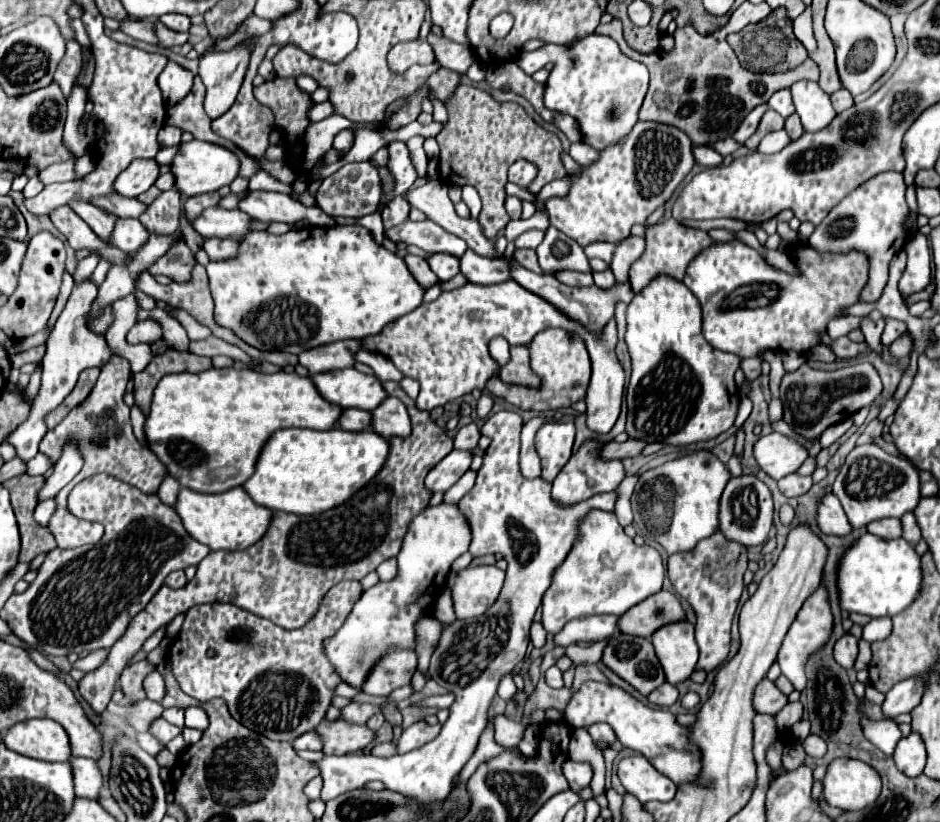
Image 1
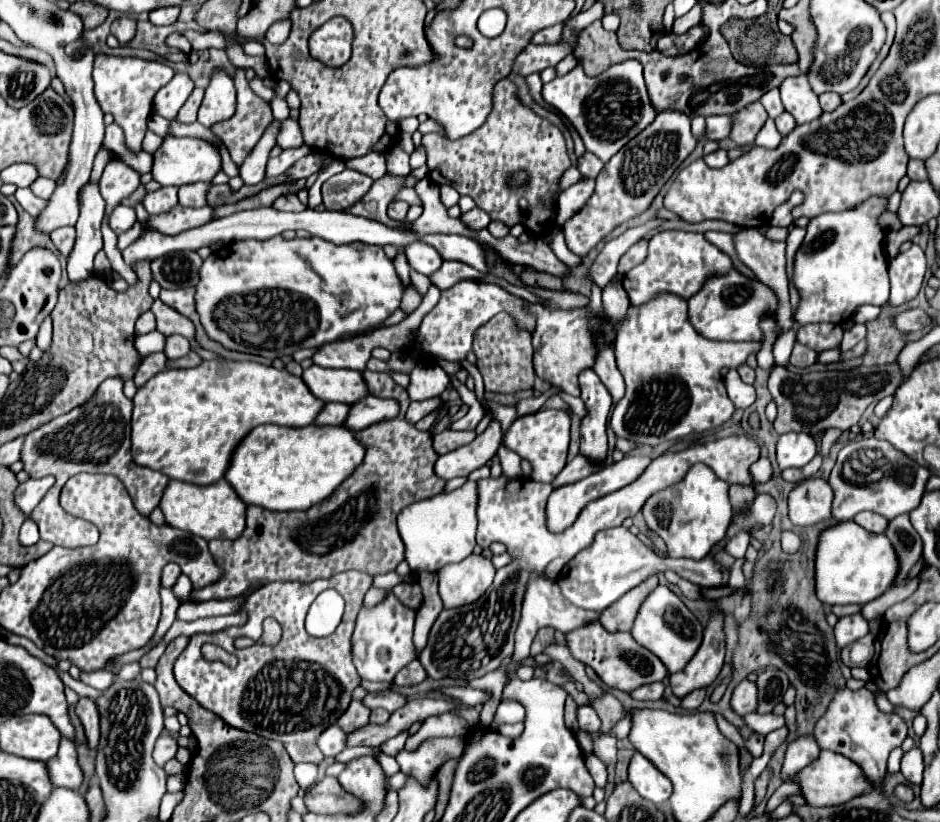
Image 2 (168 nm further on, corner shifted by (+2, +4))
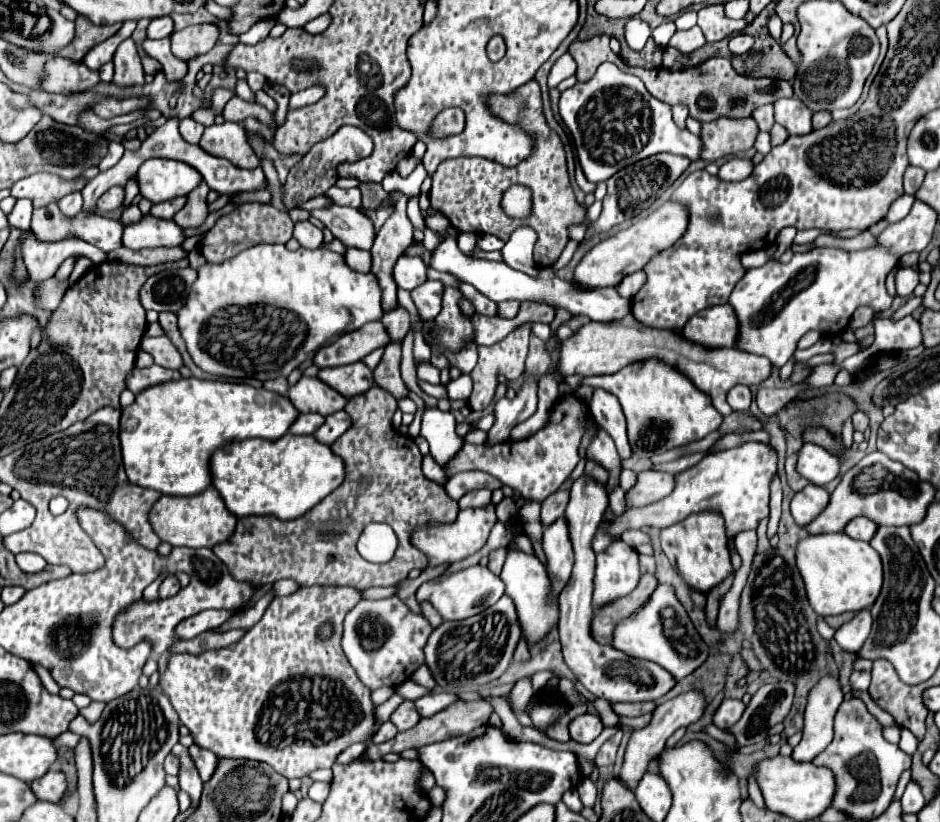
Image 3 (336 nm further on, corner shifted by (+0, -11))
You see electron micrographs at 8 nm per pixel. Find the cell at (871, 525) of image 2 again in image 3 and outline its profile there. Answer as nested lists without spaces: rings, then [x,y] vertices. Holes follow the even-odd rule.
[[[867,517],[851,519],[851,521],[845,525],[845,529],[843,529],[843,533],[847,533],[849,537],[861,539],[861,541],[869,541],[869,539],[875,535],[875,531],[877,531],[877,525],[875,525],[871,519],[867,519]]]

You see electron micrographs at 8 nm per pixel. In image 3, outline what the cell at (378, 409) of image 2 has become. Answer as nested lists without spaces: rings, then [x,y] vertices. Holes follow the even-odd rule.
[[[335,411],[333,415],[325,417],[325,423],[313,433],[313,437],[325,445],[331,445],[349,429],[349,425],[349,415],[345,415],[345,411]]]

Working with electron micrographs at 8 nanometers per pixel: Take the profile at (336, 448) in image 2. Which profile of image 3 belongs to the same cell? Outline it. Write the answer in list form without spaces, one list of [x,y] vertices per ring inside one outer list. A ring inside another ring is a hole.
[[[285,433],[277,441],[245,439],[213,451],[209,459],[211,483],[235,517],[275,515],[281,521],[297,519],[337,489],[345,477],[341,459],[313,435]]]

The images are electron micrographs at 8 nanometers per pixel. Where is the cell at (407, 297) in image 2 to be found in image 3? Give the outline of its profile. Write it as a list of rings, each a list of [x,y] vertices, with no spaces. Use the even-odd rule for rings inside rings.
[[[389,343],[385,347],[385,355],[381,357],[379,365],[373,369],[375,383],[379,387],[385,387],[397,401],[409,395],[409,389],[403,383],[401,373],[399,373],[399,361],[401,361],[401,345]]]

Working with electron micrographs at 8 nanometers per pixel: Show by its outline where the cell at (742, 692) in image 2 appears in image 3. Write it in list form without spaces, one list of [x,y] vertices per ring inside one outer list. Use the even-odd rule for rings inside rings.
[[[725,699],[717,711],[713,713],[713,725],[717,725],[719,729],[729,729],[733,723],[739,721],[739,717],[743,715],[745,711],[745,705],[743,701],[737,701],[737,699]]]

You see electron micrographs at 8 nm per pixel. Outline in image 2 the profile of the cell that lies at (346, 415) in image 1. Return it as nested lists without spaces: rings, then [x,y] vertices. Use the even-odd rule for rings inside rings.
[[[335,402],[325,404],[325,408],[317,416],[315,424],[319,424],[319,426],[341,426],[341,424],[345,424],[349,410],[351,410],[351,406],[347,406],[347,404],[335,404]]]

